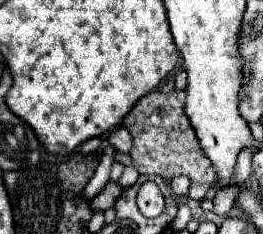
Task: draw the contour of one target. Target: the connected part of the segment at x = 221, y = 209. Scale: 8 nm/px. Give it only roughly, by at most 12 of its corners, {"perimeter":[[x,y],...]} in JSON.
{"perimeter":[[241,187],[219,189],[213,197],[213,211],[227,215]]}

